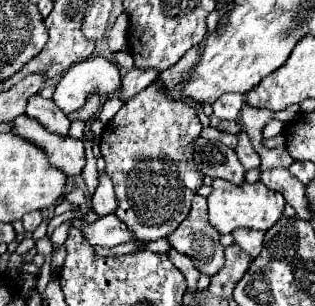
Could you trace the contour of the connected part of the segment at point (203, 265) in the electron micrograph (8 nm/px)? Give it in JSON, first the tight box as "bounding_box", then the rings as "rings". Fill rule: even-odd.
{"bounding_box":[166,196,224,276],"rings":[[[194,196],[188,218],[166,236],[168,244],[186,254],[198,272],[214,276],[224,266],[224,246],[220,246],[220,234],[208,226],[206,198]]]}

